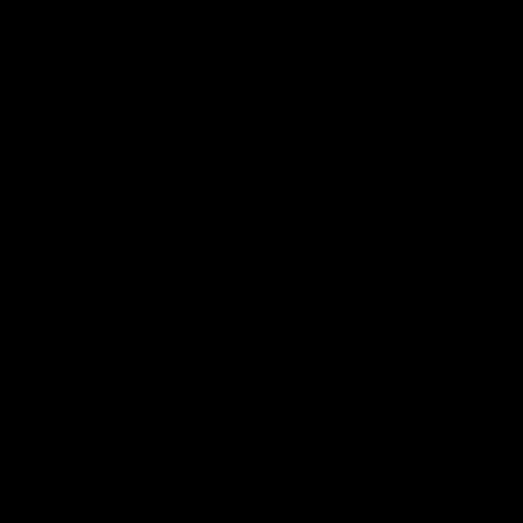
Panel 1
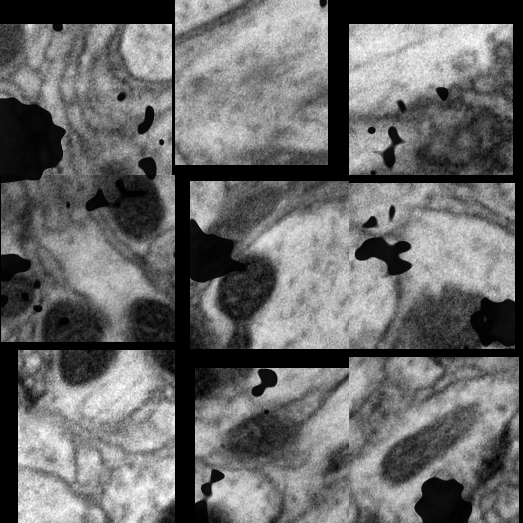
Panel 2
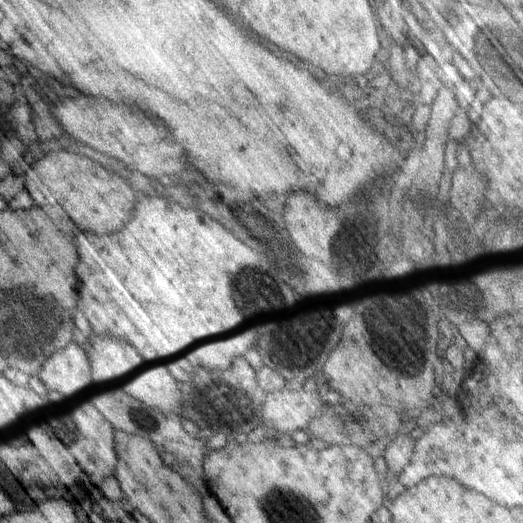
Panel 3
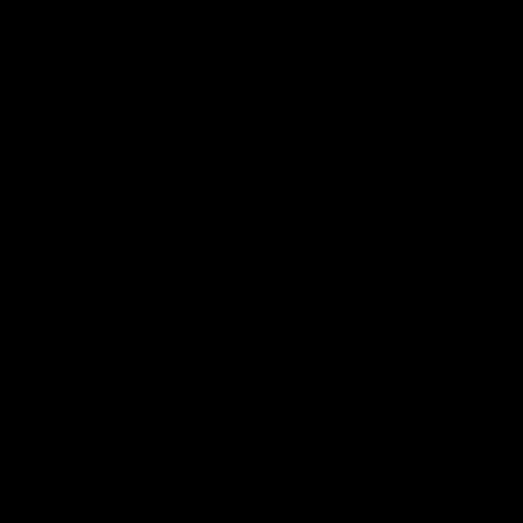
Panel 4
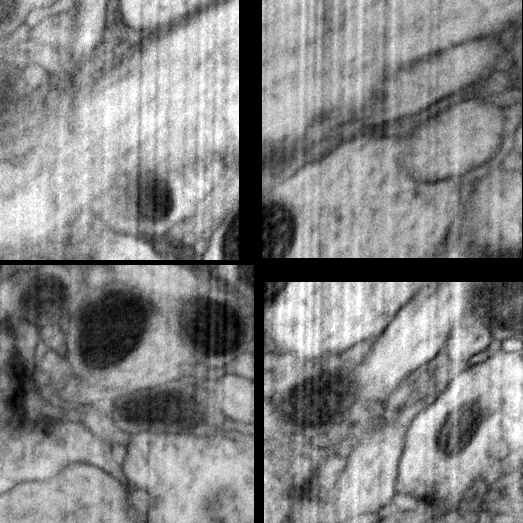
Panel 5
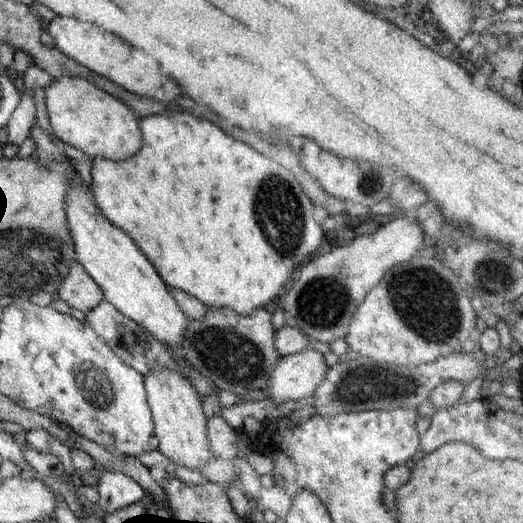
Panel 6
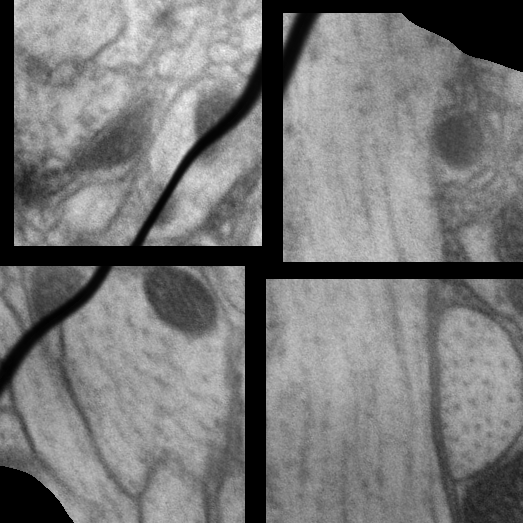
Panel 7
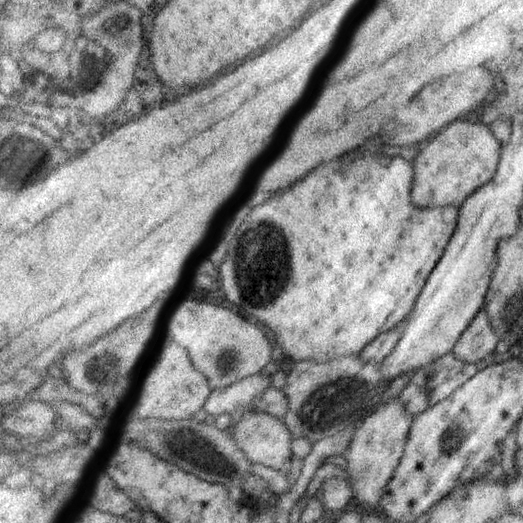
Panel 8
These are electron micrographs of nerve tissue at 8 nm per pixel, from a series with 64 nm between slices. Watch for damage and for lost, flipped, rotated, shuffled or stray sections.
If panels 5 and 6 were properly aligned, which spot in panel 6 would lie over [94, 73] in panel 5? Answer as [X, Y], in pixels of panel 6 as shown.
[437, 55]

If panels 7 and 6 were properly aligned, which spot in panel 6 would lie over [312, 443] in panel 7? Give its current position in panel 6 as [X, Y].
[215, 57]

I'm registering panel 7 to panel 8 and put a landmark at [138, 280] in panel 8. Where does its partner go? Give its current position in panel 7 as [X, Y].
[298, 169]

